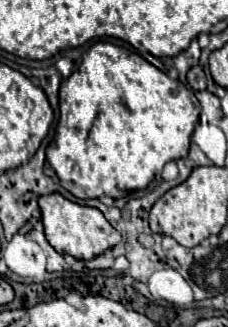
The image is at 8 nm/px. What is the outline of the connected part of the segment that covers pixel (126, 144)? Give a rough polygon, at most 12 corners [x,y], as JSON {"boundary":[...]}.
{"boundary":[[109,41],[61,83],[46,160],[77,199],[185,157],[189,87]]}

